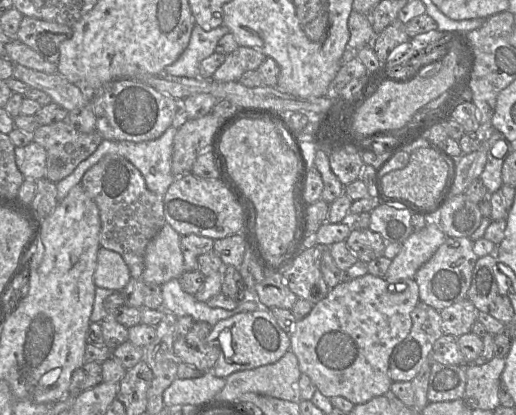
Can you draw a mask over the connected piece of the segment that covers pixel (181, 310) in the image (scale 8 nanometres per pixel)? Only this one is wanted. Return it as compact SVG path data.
M171 279L168 282L161 285L162 296L163 296L163 305L162 309L165 312L171 312L177 317L182 316L191 316L194 321L204 321L210 324L211 326L215 325L217 322L223 319L227 319L241 312L255 311L261 307L257 300L254 297L247 297L244 301L238 302L238 306L232 310L226 310L222 308L212 308L209 307L206 302L201 302L195 299L194 295L186 293L178 279Z

